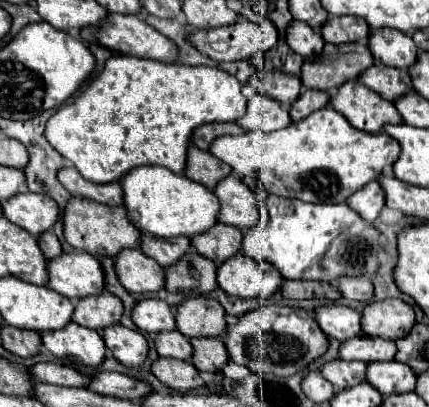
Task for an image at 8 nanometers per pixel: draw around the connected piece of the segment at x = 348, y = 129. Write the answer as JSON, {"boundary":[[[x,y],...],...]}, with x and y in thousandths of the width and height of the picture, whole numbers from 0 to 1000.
{"boundary":[[[758,263],[744,273],[730,273],[720,287],[678,302],[664,317],[646,317],[636,327],[608,327],[608,322],[571,322],[566,332],[520,332],[506,337],[487,371],[524,396],[557,440],[580,464],[613,464],[627,479],[655,479],[655,484],[683,484],[716,499],[804,499],[804,489],[855,455],[860,445],[879,440],[893,420],[893,410],[916,405],[935,376],[930,351],[907,337],[902,327],[851,327],[814,307],[814,297],[786,278],[776,263]]]}

